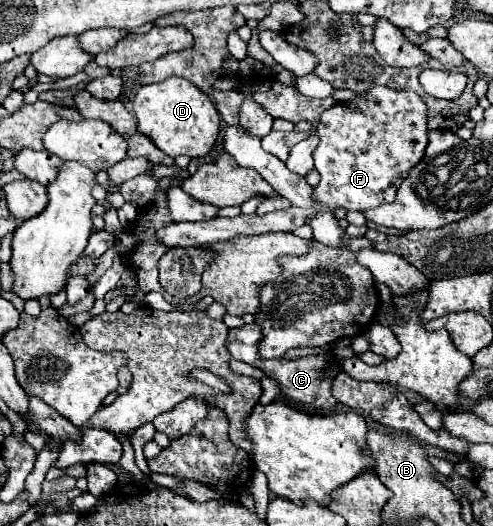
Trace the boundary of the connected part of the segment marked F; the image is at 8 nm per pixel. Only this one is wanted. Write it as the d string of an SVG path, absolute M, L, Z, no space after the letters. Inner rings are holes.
M376 86L360 96L362 98L352 100L348 104L332 106L328 112L322 114L324 118L320 118L320 124L316 126L320 144L314 150L314 162L322 180L314 188L312 196L322 204L326 204L330 210L342 206L346 210L364 212L380 204L394 202L398 186L408 176L408 170L420 162L420 158L424 156L424 148L428 144L426 104L422 102L422 98L418 98L416 92L408 92L408 90L398 92L384 86Z

